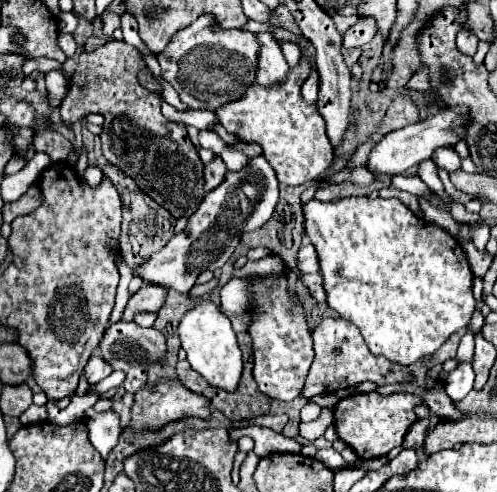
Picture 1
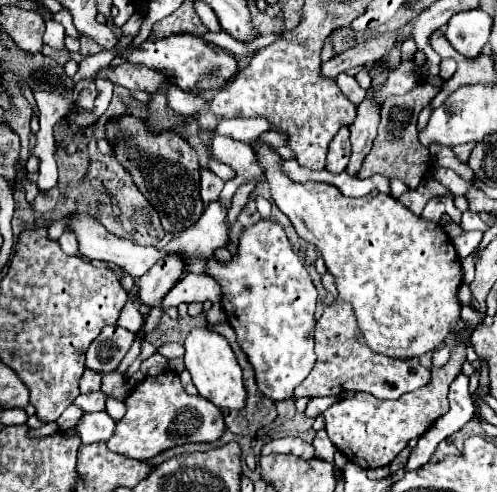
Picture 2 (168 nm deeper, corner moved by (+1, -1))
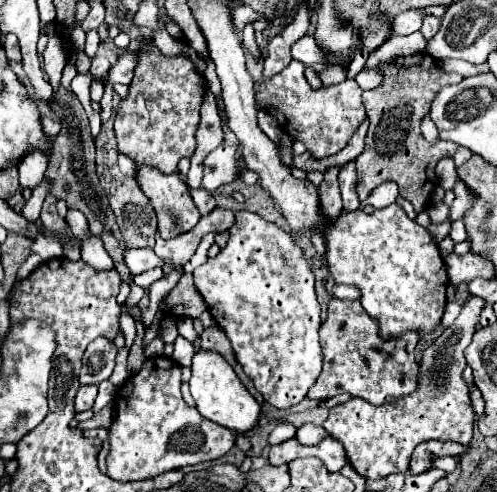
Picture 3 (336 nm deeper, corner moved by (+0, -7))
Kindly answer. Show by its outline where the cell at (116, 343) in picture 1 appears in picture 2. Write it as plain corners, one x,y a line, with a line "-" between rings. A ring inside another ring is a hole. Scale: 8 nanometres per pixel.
118,325
104,327
86,353
86,367
98,373
114,371
128,353
134,337
136,335
124,327

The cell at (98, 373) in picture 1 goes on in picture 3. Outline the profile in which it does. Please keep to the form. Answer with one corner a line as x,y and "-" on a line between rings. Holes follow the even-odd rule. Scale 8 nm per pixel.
83,385
75,397
75,411
81,413
81,411
91,409
95,403
95,397
97,397
97,387
95,385

